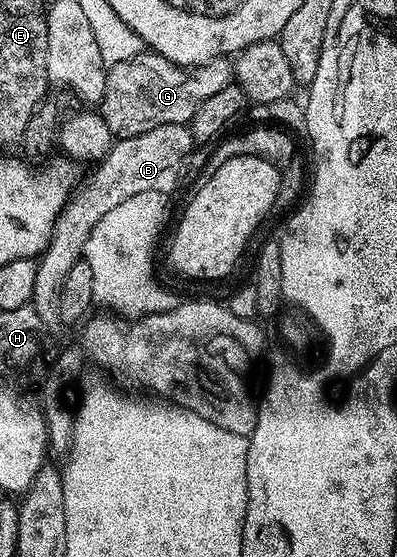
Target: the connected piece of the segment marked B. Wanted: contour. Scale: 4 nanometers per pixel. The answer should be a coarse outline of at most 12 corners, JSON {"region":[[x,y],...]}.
{"region":[[184,123],[117,139],[65,203],[38,258],[46,332],[87,238],[138,193],[168,196],[195,150]]}

